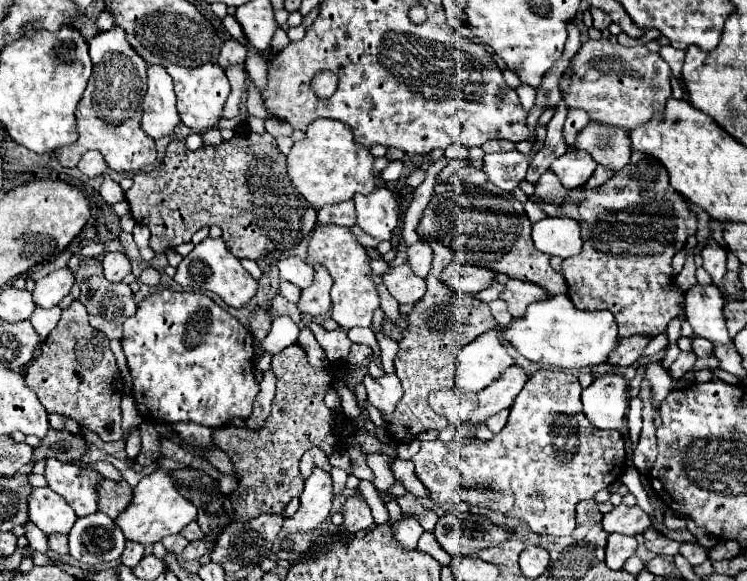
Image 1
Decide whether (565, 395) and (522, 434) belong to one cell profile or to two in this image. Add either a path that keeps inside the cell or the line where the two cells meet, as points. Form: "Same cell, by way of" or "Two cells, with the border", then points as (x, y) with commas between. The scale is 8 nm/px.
Same cell, by way of (542, 411)

